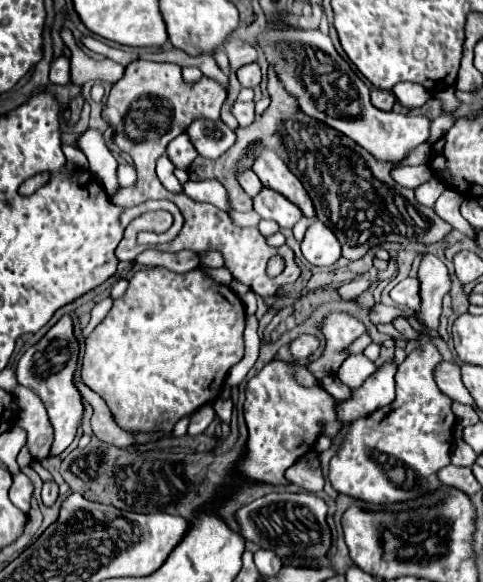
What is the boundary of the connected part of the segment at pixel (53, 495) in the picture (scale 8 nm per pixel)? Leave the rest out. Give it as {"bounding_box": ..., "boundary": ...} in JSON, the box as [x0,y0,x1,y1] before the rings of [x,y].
{"bounding_box":[41,481,59,505],"boundary":[[[45,481],[41,495],[43,495],[43,503],[45,503],[45,505],[53,505],[55,499],[57,499],[57,495],[59,495],[57,483],[55,483],[55,481]]]}

